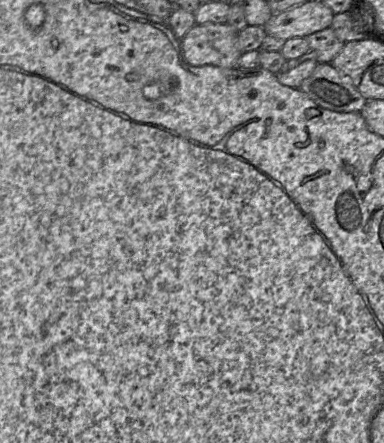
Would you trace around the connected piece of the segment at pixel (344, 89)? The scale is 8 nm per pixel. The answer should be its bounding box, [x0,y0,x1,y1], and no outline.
[299,63,367,112]

